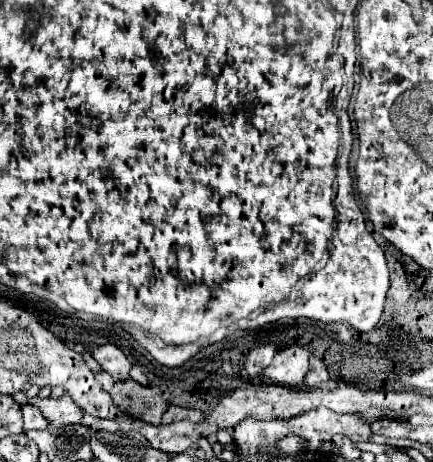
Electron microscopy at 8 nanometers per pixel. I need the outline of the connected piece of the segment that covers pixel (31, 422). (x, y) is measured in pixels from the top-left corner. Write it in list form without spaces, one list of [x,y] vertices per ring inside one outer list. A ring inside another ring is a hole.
[[[24,404],[22,414],[24,414],[24,432],[28,432],[30,428],[46,428],[48,426],[44,416],[42,416],[42,412],[36,406]]]

